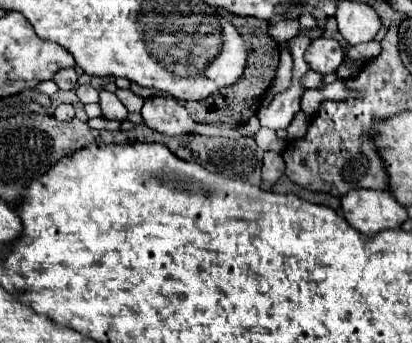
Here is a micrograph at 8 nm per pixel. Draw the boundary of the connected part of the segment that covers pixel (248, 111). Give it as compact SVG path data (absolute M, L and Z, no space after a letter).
M245 17L241 33L245 37L247 51L249 51L245 73L243 73L243 77L233 87L221 89L217 93L217 95L223 95L221 99L215 99L217 111L233 113L235 117L211 117L211 97L203 99L203 101L197 101L197 103L185 103L187 111L193 113L193 119L199 121L199 123L213 123L213 125L225 123L229 127L239 127L239 125L247 123L259 111L263 93L269 89L269 85L275 79L275 73L277 73L277 67L279 67L279 45L273 41L273 37L269 37L269 23L263 21L263 19L257 19L257 17Z

